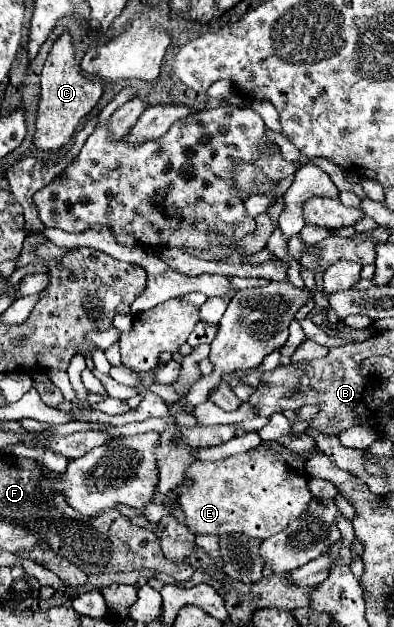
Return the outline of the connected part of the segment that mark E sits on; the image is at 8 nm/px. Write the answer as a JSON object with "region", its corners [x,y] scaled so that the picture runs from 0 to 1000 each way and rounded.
{"region":[[[627,719],[607,722],[561,735],[490,735],[490,742],[475,748],[470,764],[485,764],[485,777],[454,786],[454,805],[470,818],[475,844],[490,853],[566,853],[566,850],[617,850],[642,860],[683,860],[688,853],[718,847],[739,831],[759,828],[774,812],[784,809],[784,796],[794,789],[784,786],[784,761],[764,751],[739,748],[718,735],[708,735],[683,719]]]}

